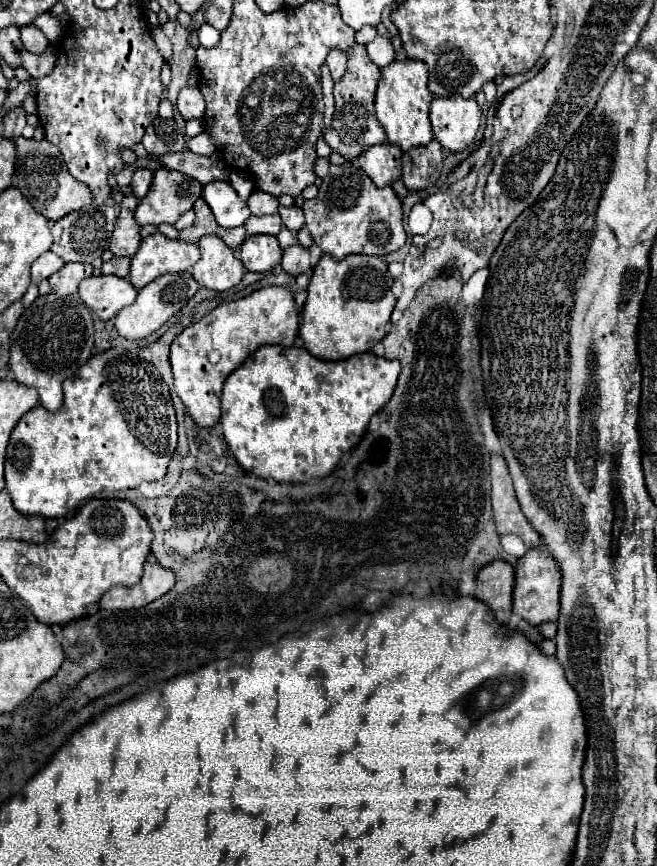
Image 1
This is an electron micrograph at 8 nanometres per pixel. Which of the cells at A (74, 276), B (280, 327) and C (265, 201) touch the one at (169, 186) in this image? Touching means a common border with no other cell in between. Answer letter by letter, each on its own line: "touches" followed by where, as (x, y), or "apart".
A: apart
B: apart
C: apart

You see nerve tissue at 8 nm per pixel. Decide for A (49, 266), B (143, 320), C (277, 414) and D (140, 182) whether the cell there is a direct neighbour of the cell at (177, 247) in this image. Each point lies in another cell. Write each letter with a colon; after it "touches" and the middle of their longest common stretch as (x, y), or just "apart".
A: apart
B: touches (162, 275)
C: apart
D: apart

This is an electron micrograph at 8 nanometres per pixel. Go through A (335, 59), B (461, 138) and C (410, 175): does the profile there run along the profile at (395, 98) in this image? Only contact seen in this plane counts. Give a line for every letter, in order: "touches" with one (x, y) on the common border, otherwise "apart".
A: apart
B: touches (429, 118)
C: touches (419, 145)

